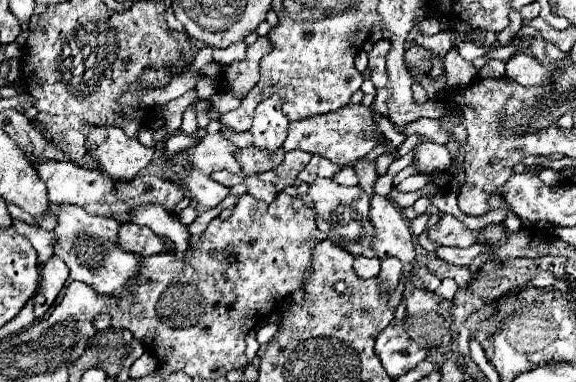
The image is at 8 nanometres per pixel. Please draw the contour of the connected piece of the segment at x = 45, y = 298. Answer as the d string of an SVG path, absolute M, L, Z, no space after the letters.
M51 257L45 265L43 265L43 279L41 279L41 285L39 285L39 291L35 295L35 319L41 319L49 307L55 303L59 291L63 289L65 281L69 277L69 269L65 265L63 259L59 257Z

